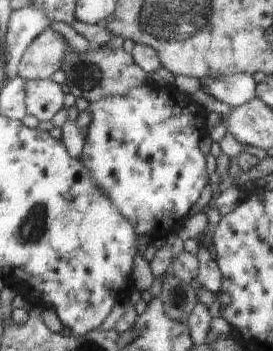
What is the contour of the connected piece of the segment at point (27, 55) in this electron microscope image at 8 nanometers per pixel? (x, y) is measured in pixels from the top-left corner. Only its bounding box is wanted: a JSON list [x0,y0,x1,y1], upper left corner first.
[18,28,71,81]

